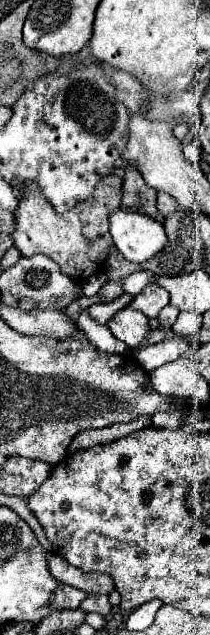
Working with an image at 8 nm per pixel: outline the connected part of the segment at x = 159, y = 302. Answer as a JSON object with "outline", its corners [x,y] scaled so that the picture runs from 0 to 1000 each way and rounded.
{"outline":[[[700,447],[624,476],[633,485],[671,488],[700,501],[748,501],[767,485],[805,479],[805,460],[757,447]]]}

